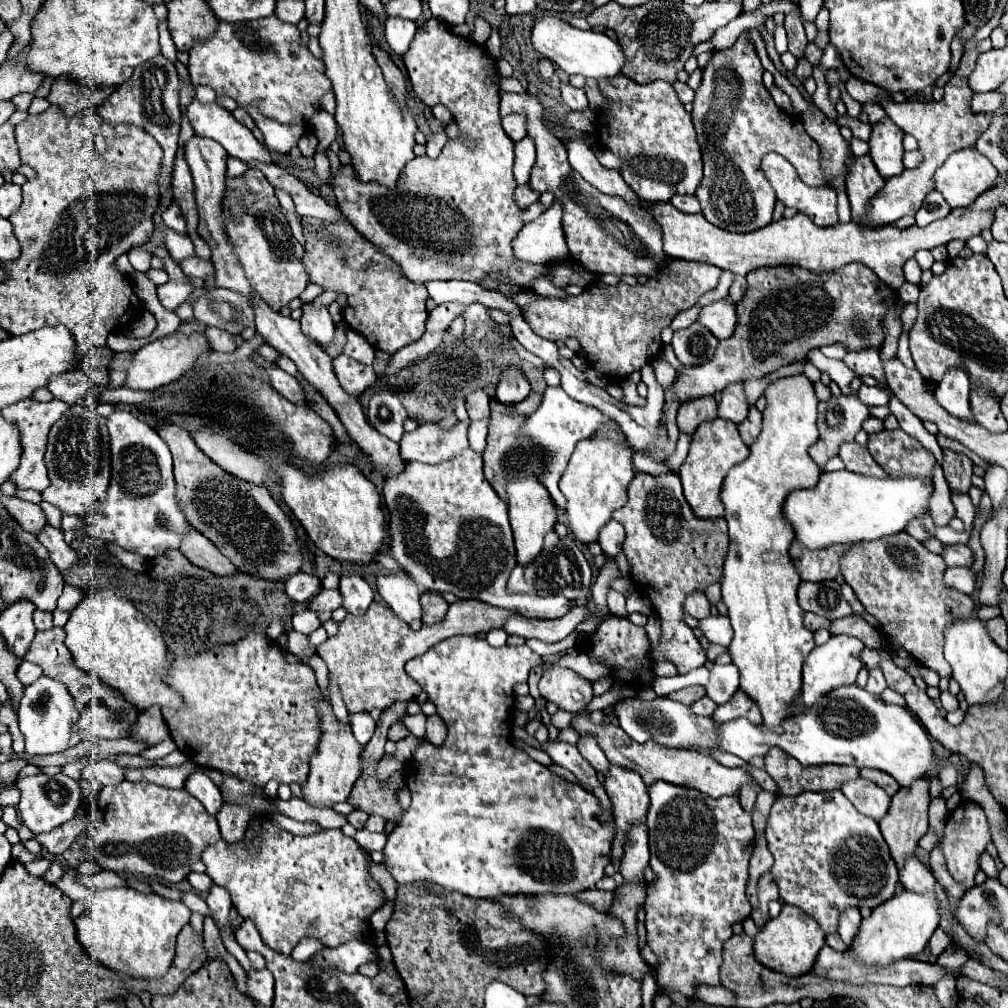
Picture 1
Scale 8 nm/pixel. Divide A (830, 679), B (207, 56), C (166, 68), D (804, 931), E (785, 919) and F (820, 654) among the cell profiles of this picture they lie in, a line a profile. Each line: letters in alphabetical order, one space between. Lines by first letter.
A F
B
C
D E

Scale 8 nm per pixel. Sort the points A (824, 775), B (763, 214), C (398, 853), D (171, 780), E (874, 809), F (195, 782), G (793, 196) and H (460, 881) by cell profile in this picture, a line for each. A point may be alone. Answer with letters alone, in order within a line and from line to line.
A
B
C H
D
E
F
G

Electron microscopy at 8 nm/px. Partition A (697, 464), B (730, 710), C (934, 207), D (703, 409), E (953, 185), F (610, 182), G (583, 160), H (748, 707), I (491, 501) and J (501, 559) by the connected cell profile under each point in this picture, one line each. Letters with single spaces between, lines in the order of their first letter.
A
B H
C
D
E
F G
I J

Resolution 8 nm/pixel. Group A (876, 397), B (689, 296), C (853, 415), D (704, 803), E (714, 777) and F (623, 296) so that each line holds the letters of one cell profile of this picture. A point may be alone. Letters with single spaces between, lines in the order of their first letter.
A
B F
C
D
E

